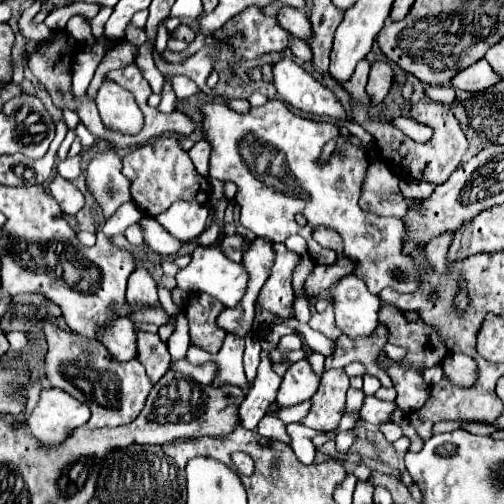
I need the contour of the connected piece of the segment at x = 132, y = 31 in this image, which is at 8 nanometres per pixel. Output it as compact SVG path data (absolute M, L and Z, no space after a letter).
M129 23L126 28L125 39L137 48L148 41L148 37L144 29L137 28L132 23Z

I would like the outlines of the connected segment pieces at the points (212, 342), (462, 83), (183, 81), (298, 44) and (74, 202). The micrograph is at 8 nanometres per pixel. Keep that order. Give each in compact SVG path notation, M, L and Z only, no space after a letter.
M205 293L188 295L184 303L192 343L212 355L220 351L226 337L226 331L216 325L216 317L222 313L222 309L224 305L220 301Z
M480 59L478 63L462 69L450 83L456 89L482 91L482 89L488 89L488 87L496 85L498 81L500 81L500 77L494 75L494 69L490 67L490 63L486 59Z
M180 75L180 77L170 77L168 81L170 81L170 85L172 85L172 89L174 89L174 93L176 93L178 99L188 99L188 97L192 97L192 95L198 95L198 87L194 87L194 85L190 83L190 79L184 77L184 75Z
M293 38L293 43L291 46L291 52L294 56L304 62L310 62L312 59L312 52L310 51L309 45L298 38Z
M54 175L54 179L50 181L50 193L66 215L76 215L84 207L84 195L60 175Z

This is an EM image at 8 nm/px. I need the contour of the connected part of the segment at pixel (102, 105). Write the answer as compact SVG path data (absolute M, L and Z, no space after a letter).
M106 81L96 95L96 105L106 127L134 135L142 129L142 113L130 91Z

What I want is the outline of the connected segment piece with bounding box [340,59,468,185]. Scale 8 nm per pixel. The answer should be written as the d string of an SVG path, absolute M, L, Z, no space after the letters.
M362 59L354 71L354 75L346 81L340 83L340 87L350 95L352 99L352 119L362 125L376 141L376 147L380 151L380 157L384 159L384 163L388 163L388 167L394 171L394 175L398 175L400 179L416 179L416 181L428 181L434 185L442 185L452 173L454 169L462 163L462 157L468 149L468 141L464 131L460 129L454 113L436 101L430 99L420 99L418 103L412 103L410 107L410 115L416 123L420 125L428 125L432 127L432 139L426 143L416 143L410 137L406 137L398 127L394 127L392 123L382 123L382 121L374 121L368 115L370 109L370 97L366 93L366 73L368 73L368 59Z

